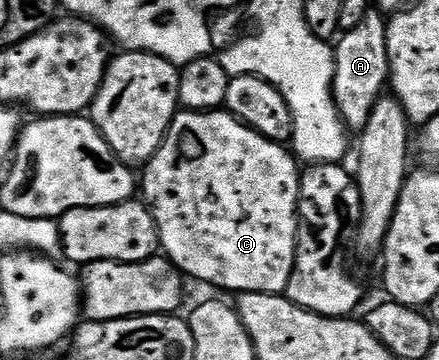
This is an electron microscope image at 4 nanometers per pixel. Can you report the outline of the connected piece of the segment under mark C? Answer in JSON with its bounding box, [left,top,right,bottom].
[140,110,300,296]

